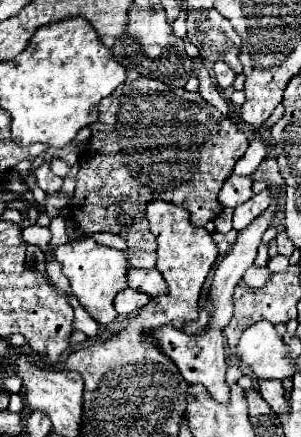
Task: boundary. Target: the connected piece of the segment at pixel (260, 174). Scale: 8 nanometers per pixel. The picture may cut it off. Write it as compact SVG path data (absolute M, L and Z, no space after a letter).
M265 158L263 162L261 162L261 166L257 168L257 172L253 174L253 180L263 180L263 182L267 182L267 184L275 184L275 186L279 186L279 188L285 188L283 186L283 178L281 178L281 174L279 174L279 166L277 166L277 160L275 158Z

